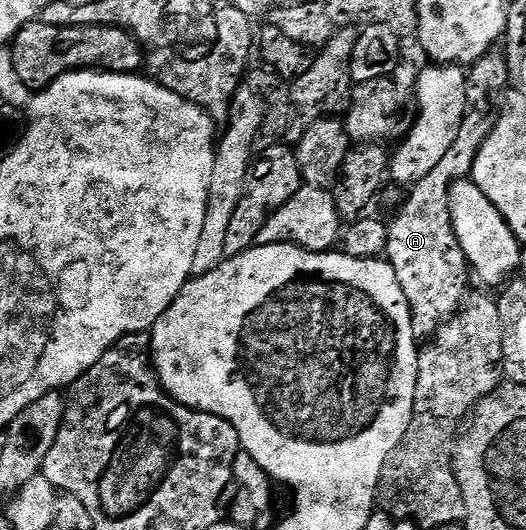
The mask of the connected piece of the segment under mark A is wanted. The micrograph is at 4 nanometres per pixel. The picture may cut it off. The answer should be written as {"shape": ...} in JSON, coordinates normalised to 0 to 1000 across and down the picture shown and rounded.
{"shape":[[[937,92],[907,119],[895,121],[894,132],[888,136],[890,213],[878,228],[878,243],[871,243],[871,258],[863,266],[856,289],[848,289],[848,296],[840,296],[840,304],[833,304],[833,311],[825,319],[817,319],[817,326],[810,334],[802,334],[802,342],[781,347],[778,360],[783,362],[778,364],[768,392],[755,402],[753,415],[738,421],[734,494],[749,506],[760,536],[776,553],[783,574],[783,609],[793,621],[838,617],[884,577],[886,566],[892,562],[888,557],[894,502],[857,417],[856,360],[859,345],[895,332],[897,313],[903,309],[920,268],[926,266],[928,255],[943,242],[943,228],[958,200],[958,183],[970,170],[970,158],[966,158],[966,149],[970,157],[970,119],[952,98],[952,106],[947,98],[949,94]]]}

